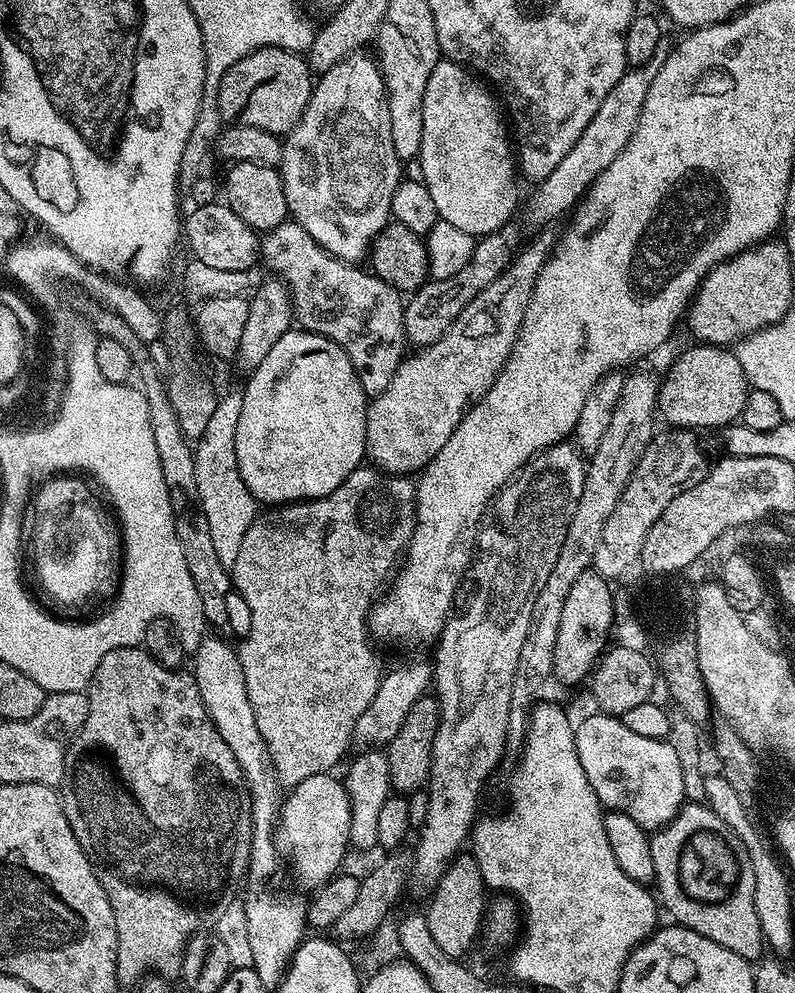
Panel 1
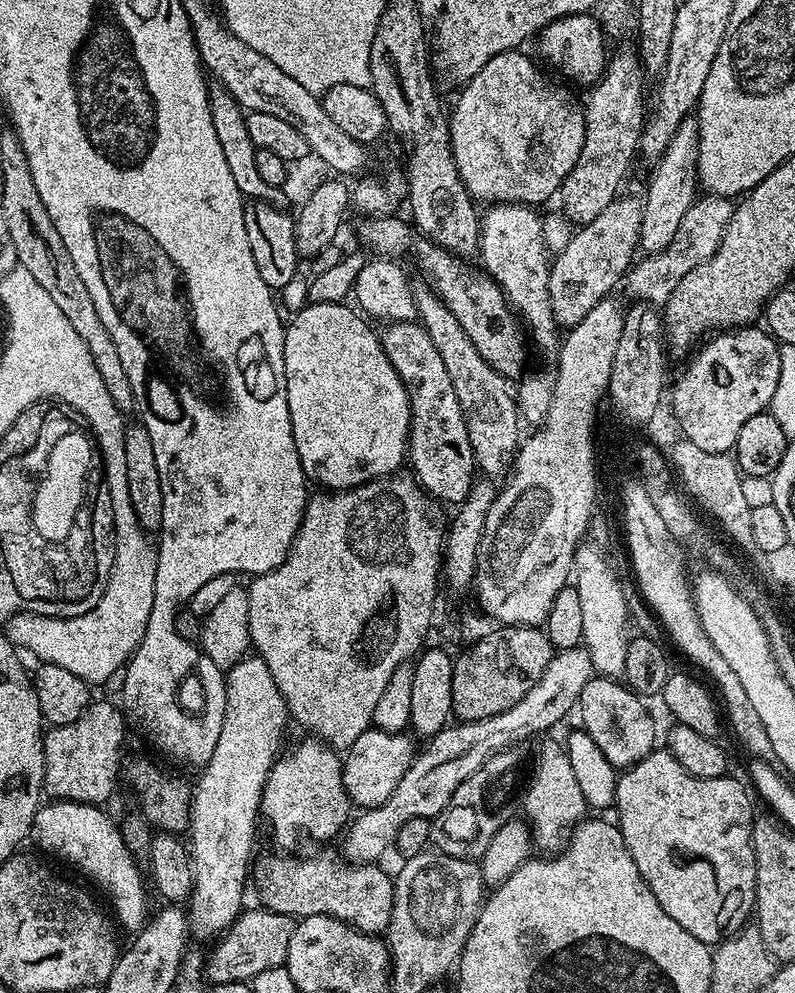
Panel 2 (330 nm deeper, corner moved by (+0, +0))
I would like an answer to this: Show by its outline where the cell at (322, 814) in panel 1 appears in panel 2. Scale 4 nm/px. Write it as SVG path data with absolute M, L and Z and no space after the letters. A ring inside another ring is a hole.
M375 726L354 738L354 742L342 756L342 782L357 809L382 806L382 802L386 802L386 798L394 794L394 786L402 782L402 774L406 774L414 759L411 739L413 737L404 732L384 732Z

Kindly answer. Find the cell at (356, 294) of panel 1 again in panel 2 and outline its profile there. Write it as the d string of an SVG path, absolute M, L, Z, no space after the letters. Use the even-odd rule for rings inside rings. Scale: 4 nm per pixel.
M392 322L382 332L382 343L386 350L386 358L394 366L398 378L406 386L412 407L412 425L408 431L407 459L412 460L411 471L421 488L429 497L437 496L451 506L459 506L470 494L473 484L478 479L476 455L470 446L470 434L466 430L466 422L462 414L462 406L458 406L458 394L454 394L454 382L450 382L450 374L434 346L433 339L419 322Z

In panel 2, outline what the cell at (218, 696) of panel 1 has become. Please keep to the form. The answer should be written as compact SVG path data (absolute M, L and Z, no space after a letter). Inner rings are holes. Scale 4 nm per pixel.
M320 852L317 856L304 856L301 860L295 860L295 858L292 857L292 854L280 855L284 856L264 856L260 861L257 859L254 864L254 884L256 880L256 888L260 891L259 903L263 905L263 907L267 908L268 911L281 912L282 914L286 914L287 916L291 916L293 918L331 914L334 918L346 921L346 923L348 923L348 925L352 928L357 928L359 932L367 932L369 934L380 934L387 929L390 918L392 917L392 911L394 910L394 880L391 875L387 876L387 874L379 868L381 866L379 863L373 862L370 864L354 864L341 858L337 855L337 853L336 857L332 852Z

